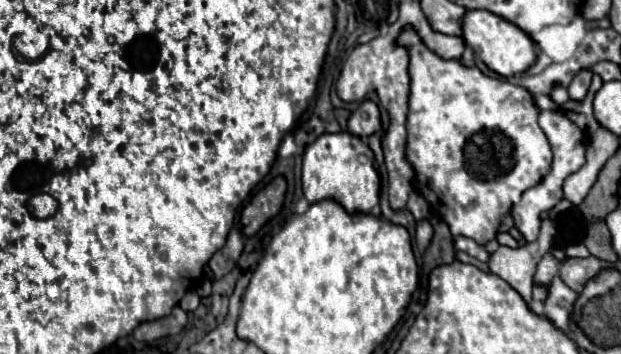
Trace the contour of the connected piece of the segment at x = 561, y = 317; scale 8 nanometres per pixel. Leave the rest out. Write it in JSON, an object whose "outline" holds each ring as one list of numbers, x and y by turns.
{"outline":[[558,275,548,285,548,297,544,301,544,315,562,331,568,331,568,317,572,311,572,301,576,301,576,293,564,285]]}

